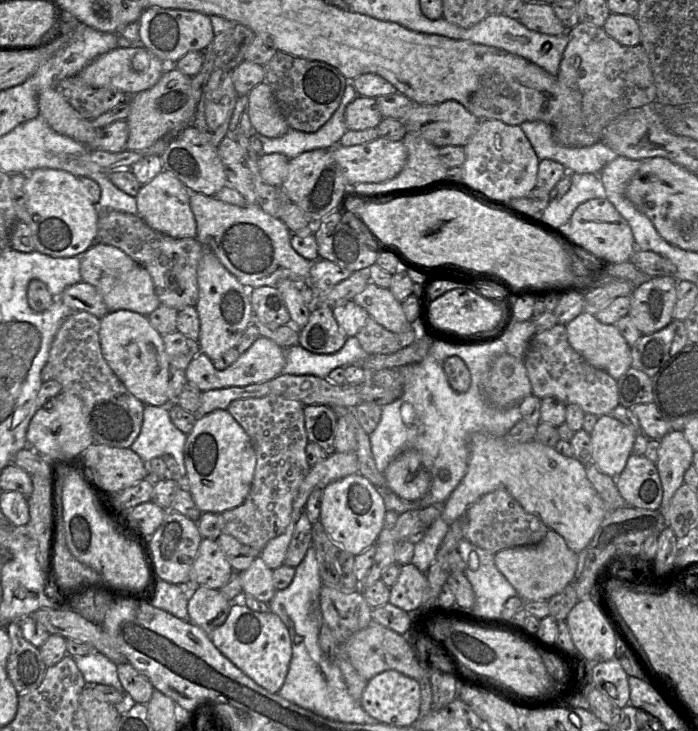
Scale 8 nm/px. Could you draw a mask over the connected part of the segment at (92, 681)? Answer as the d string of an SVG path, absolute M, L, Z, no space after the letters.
M94 651L86 656L72 656L86 685L109 685L124 692L117 674L117 665L103 654Z

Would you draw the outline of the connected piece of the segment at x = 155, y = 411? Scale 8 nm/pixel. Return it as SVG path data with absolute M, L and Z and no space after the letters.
M145 405L140 433L130 446L143 462L170 455L177 465L177 474L171 479L185 486L184 445L187 435L171 421L169 410L163 406Z

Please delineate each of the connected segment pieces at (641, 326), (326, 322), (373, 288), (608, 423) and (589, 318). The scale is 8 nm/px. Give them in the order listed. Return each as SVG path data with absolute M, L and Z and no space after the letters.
M659 276L635 287L628 315L642 335L661 330L674 320L677 282L672 276Z
M319 307L312 311L307 324L299 330L299 343L315 354L333 354L347 340L330 307Z
M369 282L364 290L352 299L363 307L377 323L392 332L402 332L414 325L409 323L402 308L389 288Z
M610 414L598 417L591 437L591 462L604 474L617 478L624 469L636 433Z
M582 312L566 324L571 347L590 365L607 372L618 380L631 367L631 347L615 325L601 323L595 315Z

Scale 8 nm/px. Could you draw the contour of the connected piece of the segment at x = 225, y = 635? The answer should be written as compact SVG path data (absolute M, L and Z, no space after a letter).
M238 604L231 605L226 621L210 635L215 647L255 683L272 694L283 686L292 659L288 628L271 611L261 613Z

